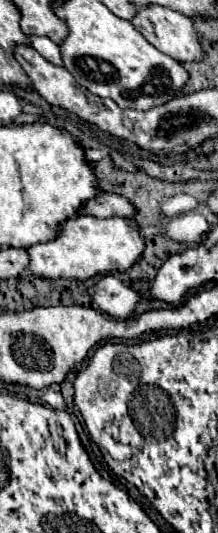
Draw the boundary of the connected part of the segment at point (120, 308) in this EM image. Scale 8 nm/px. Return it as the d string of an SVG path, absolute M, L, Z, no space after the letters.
M106 275L98 281L98 293L94 295L94 303L116 319L126 319L132 315L140 295L134 293L130 287L126 287L122 281L118 281L114 275Z

